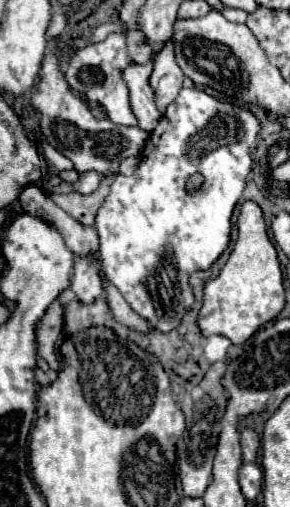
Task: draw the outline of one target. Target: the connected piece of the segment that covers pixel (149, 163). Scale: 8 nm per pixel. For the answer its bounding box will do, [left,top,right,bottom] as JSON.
[94,89,258,331]

